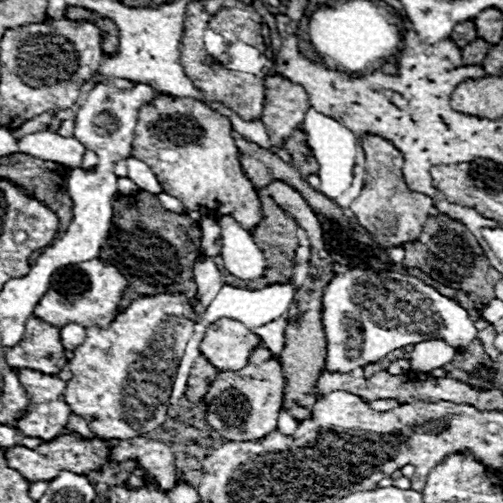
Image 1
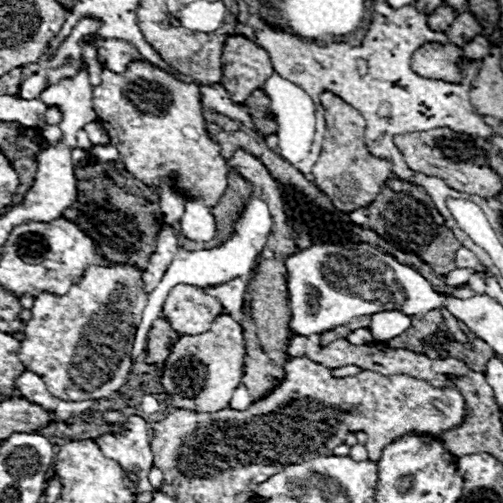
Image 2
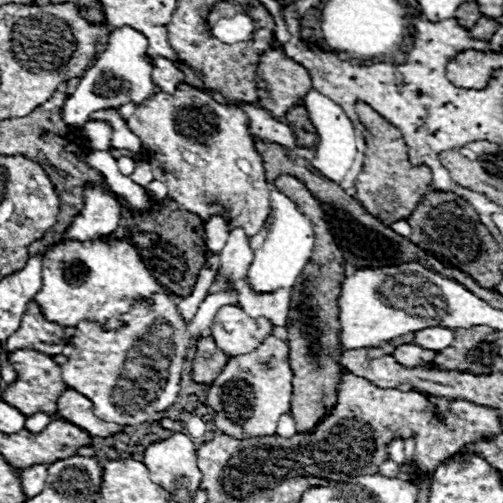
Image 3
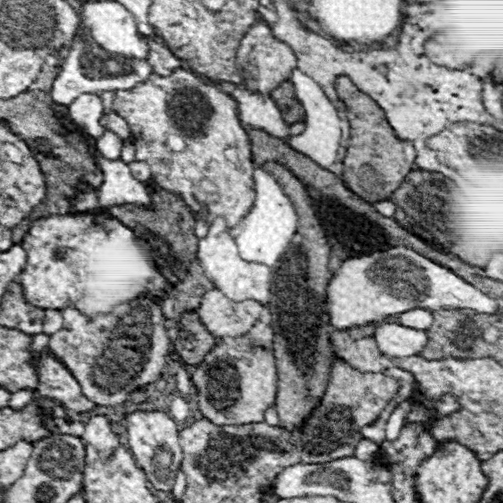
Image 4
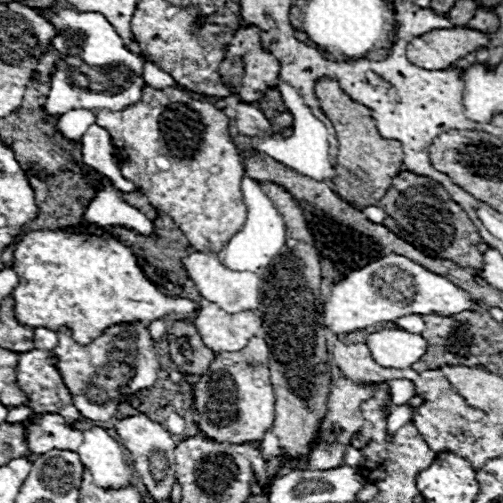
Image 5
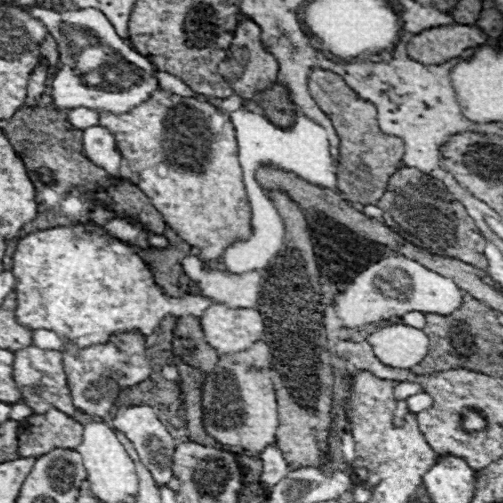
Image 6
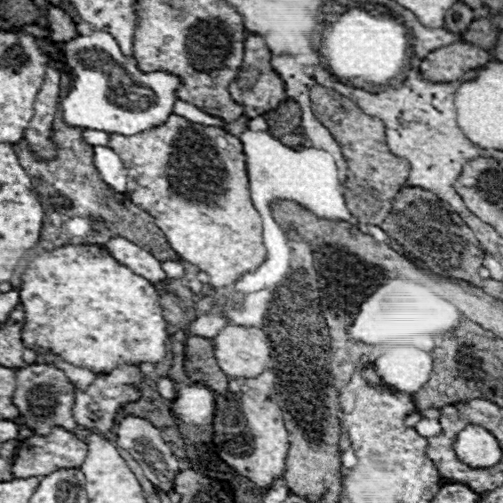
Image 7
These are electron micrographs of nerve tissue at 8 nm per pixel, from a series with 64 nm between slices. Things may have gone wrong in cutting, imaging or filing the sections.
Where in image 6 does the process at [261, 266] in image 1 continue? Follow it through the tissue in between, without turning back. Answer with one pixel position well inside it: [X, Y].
[240, 290]

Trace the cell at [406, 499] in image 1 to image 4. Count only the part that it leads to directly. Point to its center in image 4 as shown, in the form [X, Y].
[366, 484]

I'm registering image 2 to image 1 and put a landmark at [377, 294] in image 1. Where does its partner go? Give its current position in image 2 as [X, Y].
[334, 261]

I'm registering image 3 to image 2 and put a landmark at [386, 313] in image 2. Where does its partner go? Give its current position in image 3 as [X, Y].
[430, 329]

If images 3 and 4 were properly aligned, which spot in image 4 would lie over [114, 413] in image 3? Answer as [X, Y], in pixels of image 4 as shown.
[96, 394]

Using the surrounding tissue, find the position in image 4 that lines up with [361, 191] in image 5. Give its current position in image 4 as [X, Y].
[373, 182]

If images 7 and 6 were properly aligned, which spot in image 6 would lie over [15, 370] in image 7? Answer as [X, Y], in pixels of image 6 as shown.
[10, 349]

